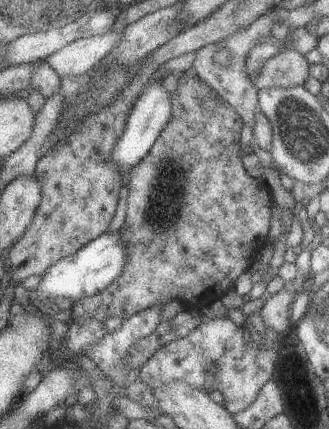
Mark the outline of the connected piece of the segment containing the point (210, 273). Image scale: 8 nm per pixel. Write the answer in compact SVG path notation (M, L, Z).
M192 71L176 74L177 87L175 94L170 94L171 103L171 118L170 122L164 126L164 129L159 133L157 140L151 145L149 152L141 158L141 160L130 168L130 179L127 185L128 197L126 199L126 215L122 224L122 237L126 242L127 254L126 263L121 271L121 274L108 284L103 290L97 292L96 295L83 297L73 300L71 316L83 317L86 319L95 319L98 321L107 320L112 316L126 319L132 314L141 312L148 306L159 303L165 304L171 300L177 300L183 304L193 304L193 306L201 306L207 304L215 298L219 298L225 290L232 289L233 281L244 272L254 259L257 259L258 254L265 247L267 242L267 231L269 230L269 219L271 208L273 206L272 197L270 196L269 188L264 180L259 180L249 176L243 165L241 164L238 152L240 146L240 130L243 122L239 115L233 110L232 106L226 104L225 101L214 99L207 84L200 84L201 80L195 80L195 73Z

